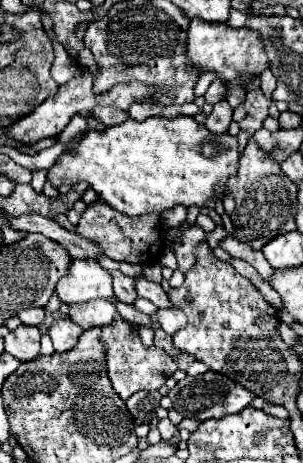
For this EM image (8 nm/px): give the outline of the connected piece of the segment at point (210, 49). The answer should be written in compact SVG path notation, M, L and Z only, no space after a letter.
M192 19L188 29L188 59L200 71L214 71L226 85L240 85L240 75L260 75L268 67L262 37L252 29L232 29L226 23Z

